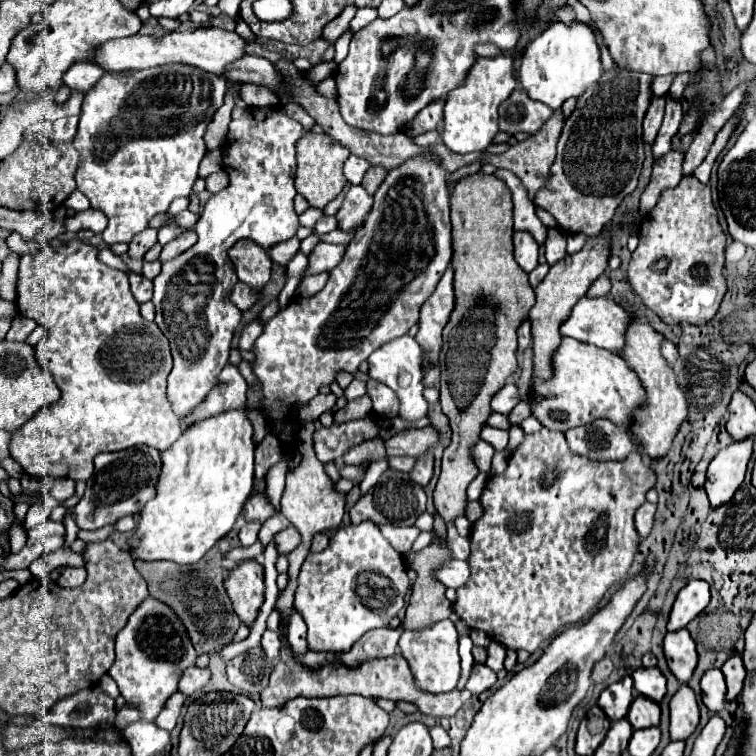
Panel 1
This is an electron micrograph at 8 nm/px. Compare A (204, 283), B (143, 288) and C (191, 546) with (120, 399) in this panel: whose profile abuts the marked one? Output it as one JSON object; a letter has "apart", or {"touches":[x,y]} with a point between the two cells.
{"A":{"touches":[170,370]},"B":{"touches":[131,291]},"C":{"touches":[174,442]}}

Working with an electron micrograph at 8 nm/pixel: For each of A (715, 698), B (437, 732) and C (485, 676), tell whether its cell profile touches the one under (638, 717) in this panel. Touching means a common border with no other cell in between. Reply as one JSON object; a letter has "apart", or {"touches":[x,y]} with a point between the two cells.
{"A":"apart","B":"apart","C":"apart"}

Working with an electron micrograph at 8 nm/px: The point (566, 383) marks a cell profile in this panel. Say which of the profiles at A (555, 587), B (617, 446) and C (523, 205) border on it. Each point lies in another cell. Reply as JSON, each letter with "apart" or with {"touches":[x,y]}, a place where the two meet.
{"A":{"touches":[553,429]},"B":{"touches":[596,418]},"C":"apart"}

